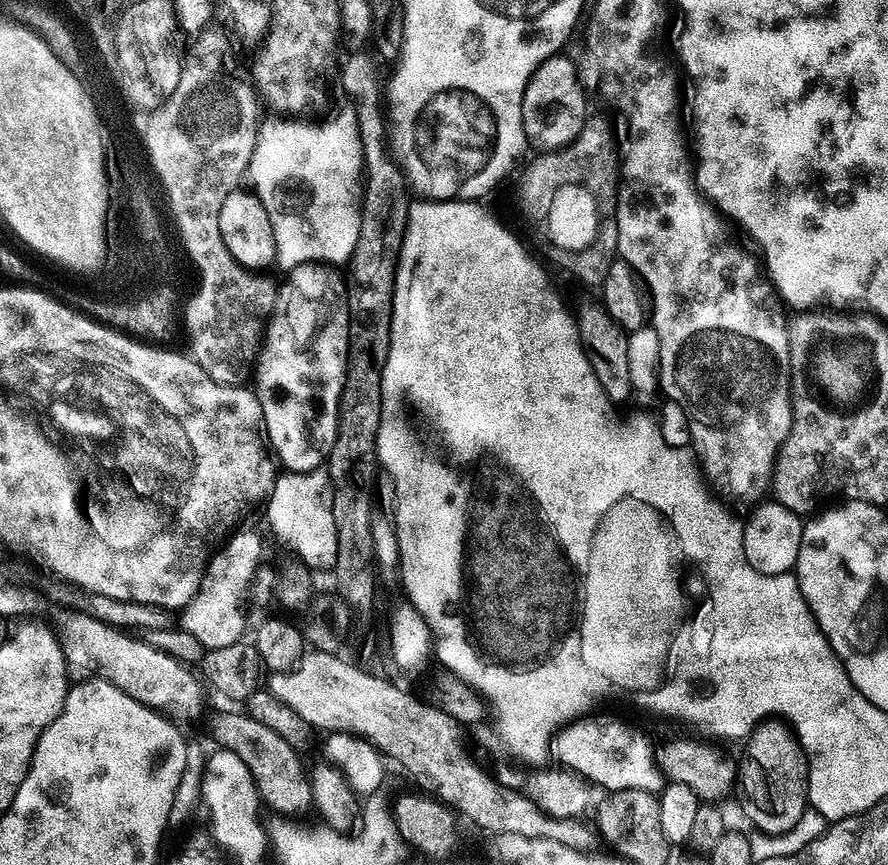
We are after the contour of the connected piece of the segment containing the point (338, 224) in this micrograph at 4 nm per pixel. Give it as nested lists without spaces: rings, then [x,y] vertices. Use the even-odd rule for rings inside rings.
[[[348,110],[348,112],[336,112],[332,116],[332,120],[328,120],[324,124],[324,128],[308,128],[307,119],[304,118],[272,118],[276,120],[265,120],[261,119],[258,124],[258,143],[254,146],[252,161],[251,161],[251,169],[250,169],[250,187],[251,191],[257,193],[259,195],[260,201],[262,202],[263,209],[266,210],[267,218],[270,220],[271,232],[274,234],[274,242],[276,248],[276,261],[279,267],[283,267],[283,271],[289,272],[292,270],[294,266],[302,265],[305,263],[313,263],[313,262],[323,262],[327,264],[339,264],[338,262],[347,263],[352,256],[352,252],[355,248],[355,244],[357,243],[358,237],[360,237],[361,230],[361,218],[363,216],[362,211],[362,201],[363,201],[363,183],[361,181],[358,182],[358,170],[364,168],[364,151],[362,150],[362,146],[358,143],[358,129],[356,127],[356,114],[355,111]]]

